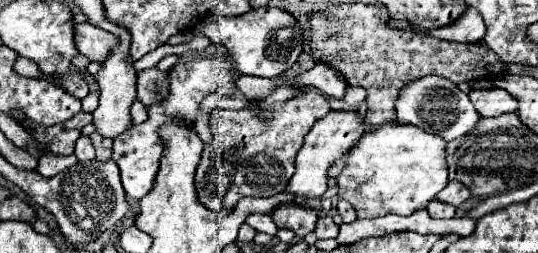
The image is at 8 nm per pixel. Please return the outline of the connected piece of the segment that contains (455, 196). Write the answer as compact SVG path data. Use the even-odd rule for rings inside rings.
M456 180L448 182L448 186L444 190L440 190L440 194L436 194L436 200L452 204L454 208L458 208L468 198L470 198L470 190L462 182L456 182Z

